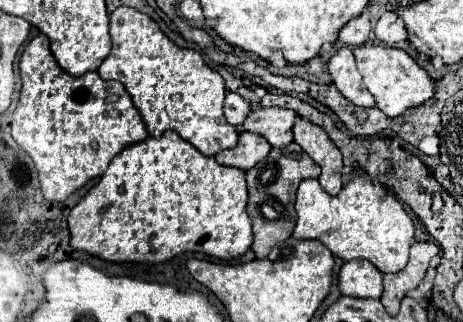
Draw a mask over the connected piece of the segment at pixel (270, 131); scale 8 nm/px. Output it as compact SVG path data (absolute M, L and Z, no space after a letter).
M260 108L244 120L244 130L262 134L272 146L286 148L292 142L292 126L296 112L288 108Z

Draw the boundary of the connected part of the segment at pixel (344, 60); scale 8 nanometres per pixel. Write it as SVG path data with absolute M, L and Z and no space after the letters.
M340 48L332 60L328 62L328 72L332 76L334 86L356 106L370 108L374 106L372 94L362 84L362 76L356 68L356 60L352 48Z

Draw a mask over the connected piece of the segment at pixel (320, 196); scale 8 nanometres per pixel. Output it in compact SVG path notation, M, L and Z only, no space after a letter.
M370 178L350 180L338 196L330 196L318 180L304 180L298 186L296 212L298 222L292 234L294 238L320 240L334 256L342 260L370 260L380 272L400 272L408 264L414 224L402 204L388 194L382 184L374 184Z

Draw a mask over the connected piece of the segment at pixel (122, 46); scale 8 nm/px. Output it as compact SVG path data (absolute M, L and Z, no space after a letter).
M128 6L112 12L110 36L112 52L98 68L98 74L102 80L118 80L124 84L150 136L162 136L166 130L174 130L206 156L238 144L240 132L228 124L222 112L226 98L224 78L206 66L200 52L178 48L150 16Z

